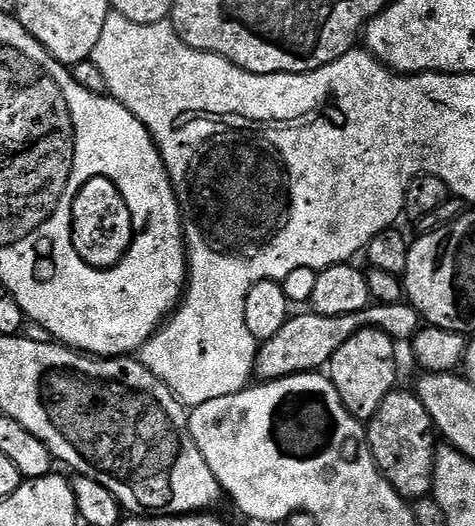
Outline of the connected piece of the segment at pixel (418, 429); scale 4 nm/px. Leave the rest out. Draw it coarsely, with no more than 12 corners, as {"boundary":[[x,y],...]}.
{"boundary":[[396,389],[366,428],[401,498],[435,485],[437,432],[414,390]]}

